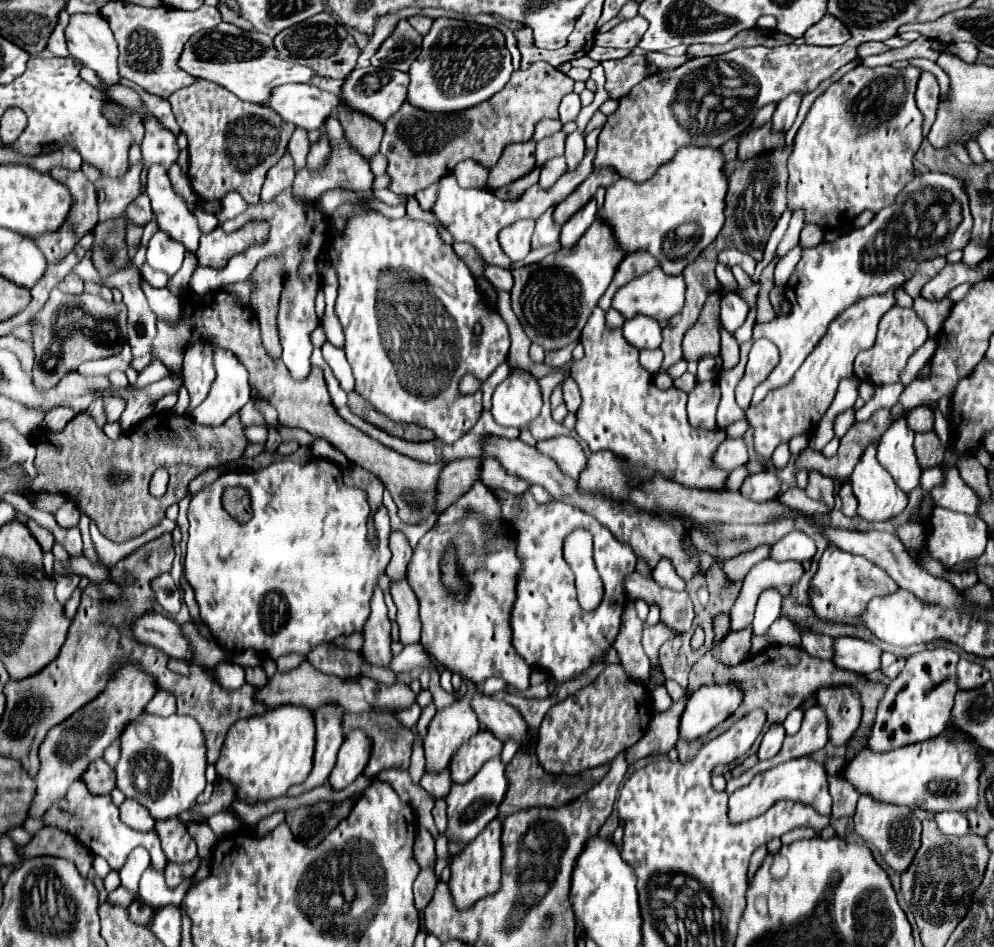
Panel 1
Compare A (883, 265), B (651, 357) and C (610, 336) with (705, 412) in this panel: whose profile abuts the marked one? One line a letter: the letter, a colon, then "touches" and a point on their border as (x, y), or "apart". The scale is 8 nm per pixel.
A: touches (718, 403)
B: apart
C: touches (690, 423)

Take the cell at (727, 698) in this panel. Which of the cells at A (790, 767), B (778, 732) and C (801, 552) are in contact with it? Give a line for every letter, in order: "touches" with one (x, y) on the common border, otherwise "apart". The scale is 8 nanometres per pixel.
A: apart
B: apart
C: apart

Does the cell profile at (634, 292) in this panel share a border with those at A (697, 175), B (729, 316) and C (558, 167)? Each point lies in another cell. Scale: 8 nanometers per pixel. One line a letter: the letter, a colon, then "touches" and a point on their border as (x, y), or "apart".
A: touches (667, 272)
B: apart
C: apart

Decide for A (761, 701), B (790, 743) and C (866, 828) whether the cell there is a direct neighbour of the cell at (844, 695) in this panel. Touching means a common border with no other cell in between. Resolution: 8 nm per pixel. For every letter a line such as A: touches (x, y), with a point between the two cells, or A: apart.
A: touches (859, 701)
B: touches (826, 718)
C: apart

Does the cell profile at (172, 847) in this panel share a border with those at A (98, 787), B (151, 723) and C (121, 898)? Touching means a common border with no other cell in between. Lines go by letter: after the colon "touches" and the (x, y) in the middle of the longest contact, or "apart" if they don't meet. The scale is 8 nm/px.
A: apart
B: touches (167, 818)
C: apart

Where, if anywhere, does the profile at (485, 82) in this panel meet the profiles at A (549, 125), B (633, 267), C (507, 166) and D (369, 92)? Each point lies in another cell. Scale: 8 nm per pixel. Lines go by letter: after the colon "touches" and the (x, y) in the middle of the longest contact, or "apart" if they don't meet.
A: apart
B: apart
C: apart
D: touches (407, 86)

